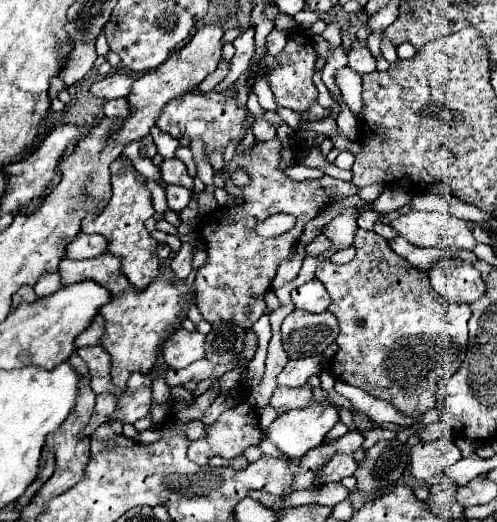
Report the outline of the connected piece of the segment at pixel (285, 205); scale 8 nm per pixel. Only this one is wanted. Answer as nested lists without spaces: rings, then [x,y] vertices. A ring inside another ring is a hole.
[[[276,137],[266,143],[256,143],[242,155],[234,155],[234,159],[224,167],[226,191],[234,197],[244,197],[246,203],[232,207],[218,207],[202,221],[202,237],[208,247],[208,261],[198,269],[194,287],[196,287],[198,309],[208,323],[222,319],[222,321],[234,321],[244,329],[252,329],[254,321],[258,321],[264,315],[266,309],[264,293],[270,287],[272,277],[276,275],[276,267],[284,257],[288,257],[292,243],[302,235],[304,223],[308,223],[332,199],[348,197],[358,191],[358,187],[350,185],[348,181],[340,181],[328,175],[320,179],[306,179],[302,183],[288,181],[284,171],[278,169],[280,151],[282,145]],[[238,169],[250,173],[248,175],[250,183],[246,187],[238,187],[232,183],[232,173]],[[274,213],[294,215],[296,217],[294,229],[270,239],[260,237],[254,231],[256,223],[264,221]],[[246,307],[250,307],[250,313],[244,313]]]

